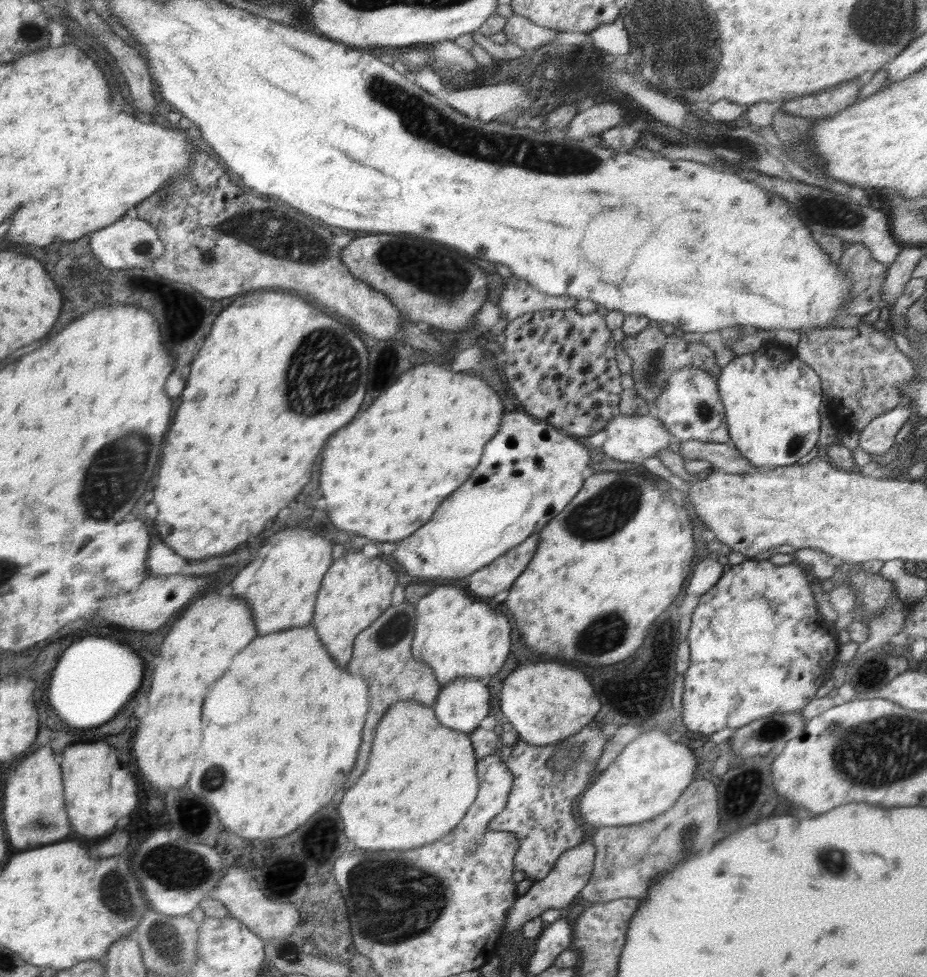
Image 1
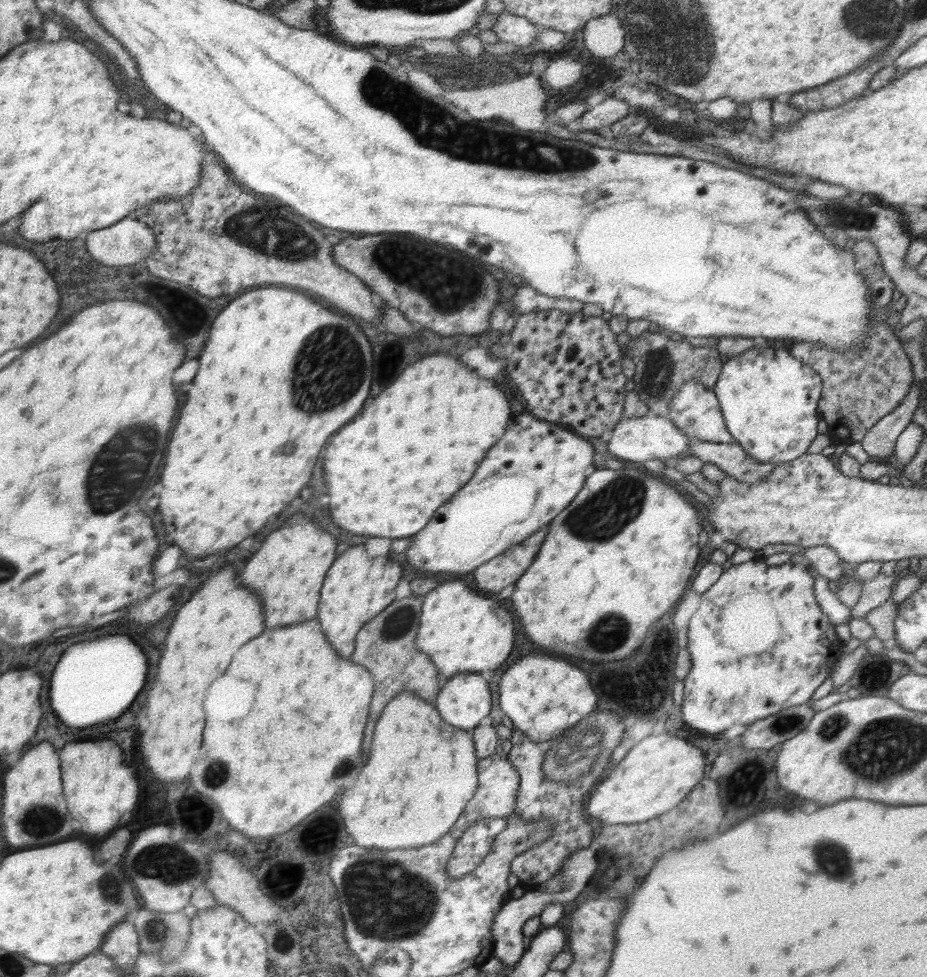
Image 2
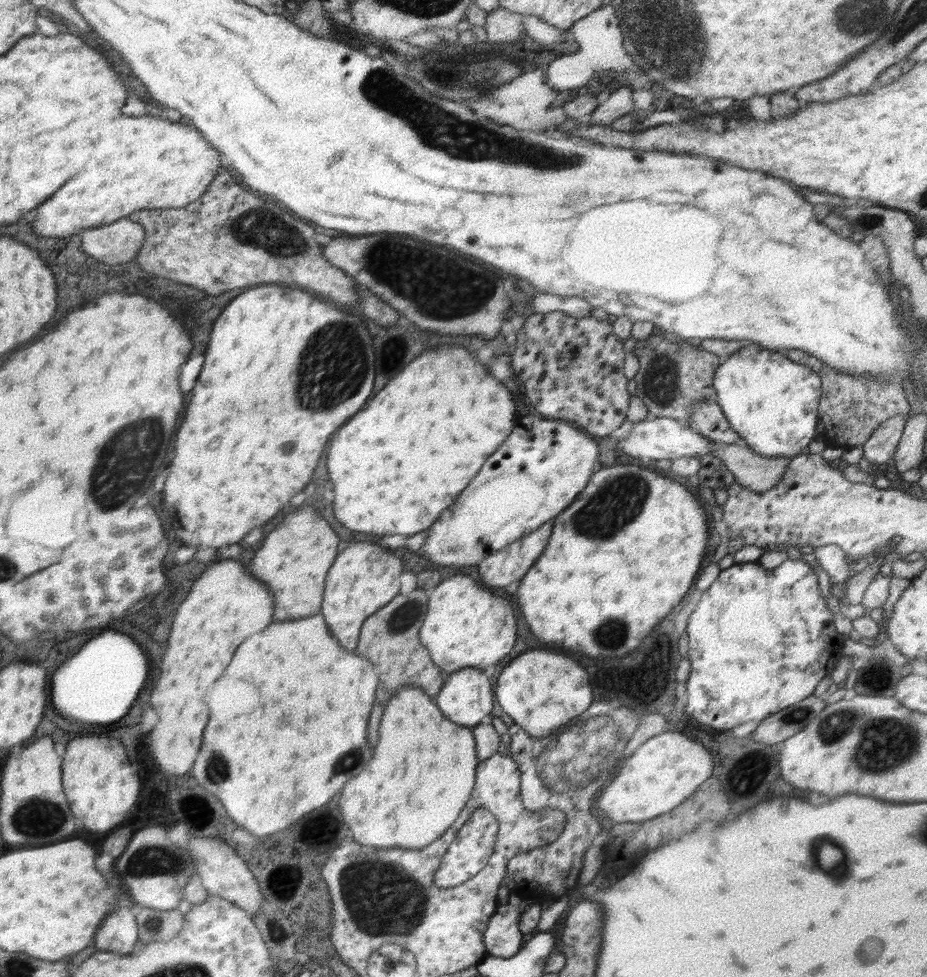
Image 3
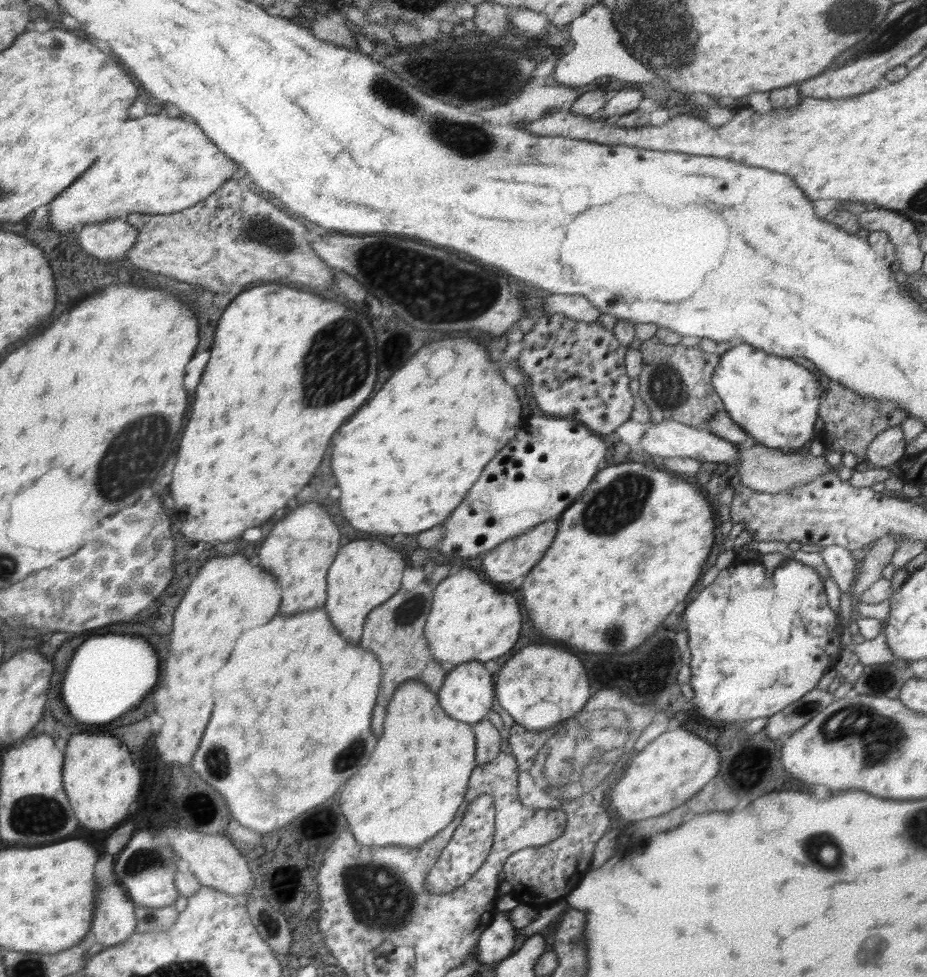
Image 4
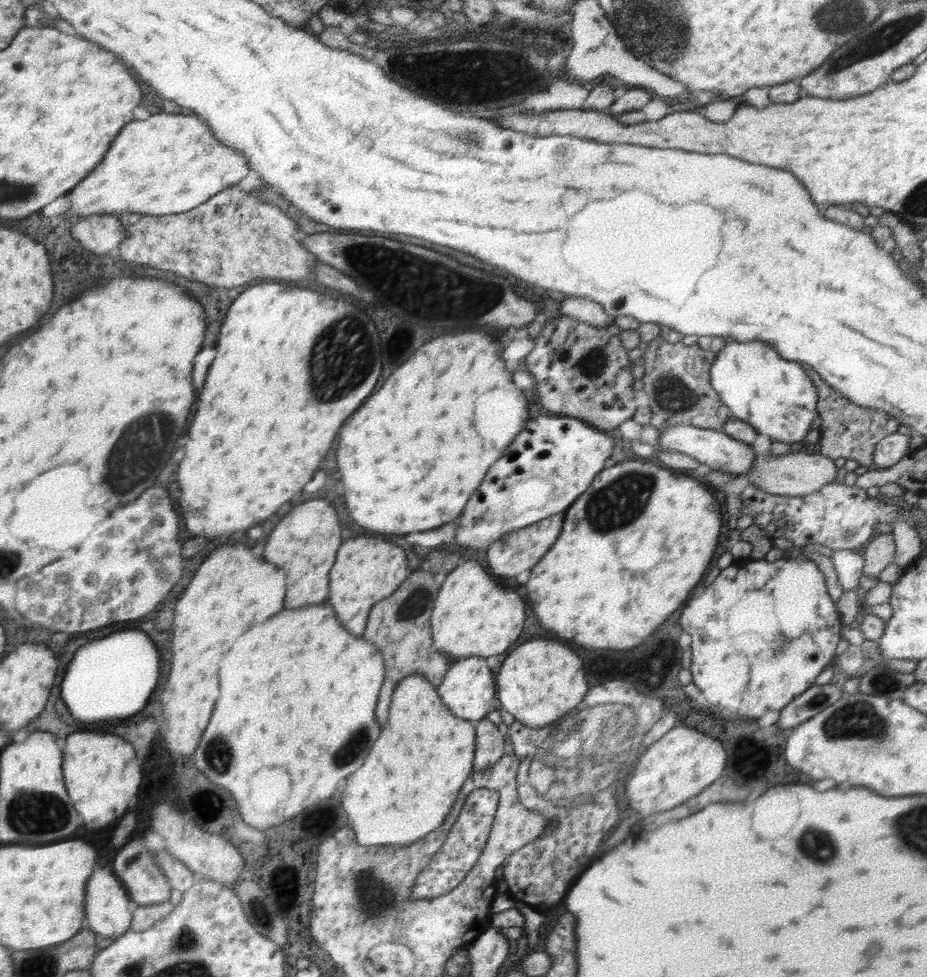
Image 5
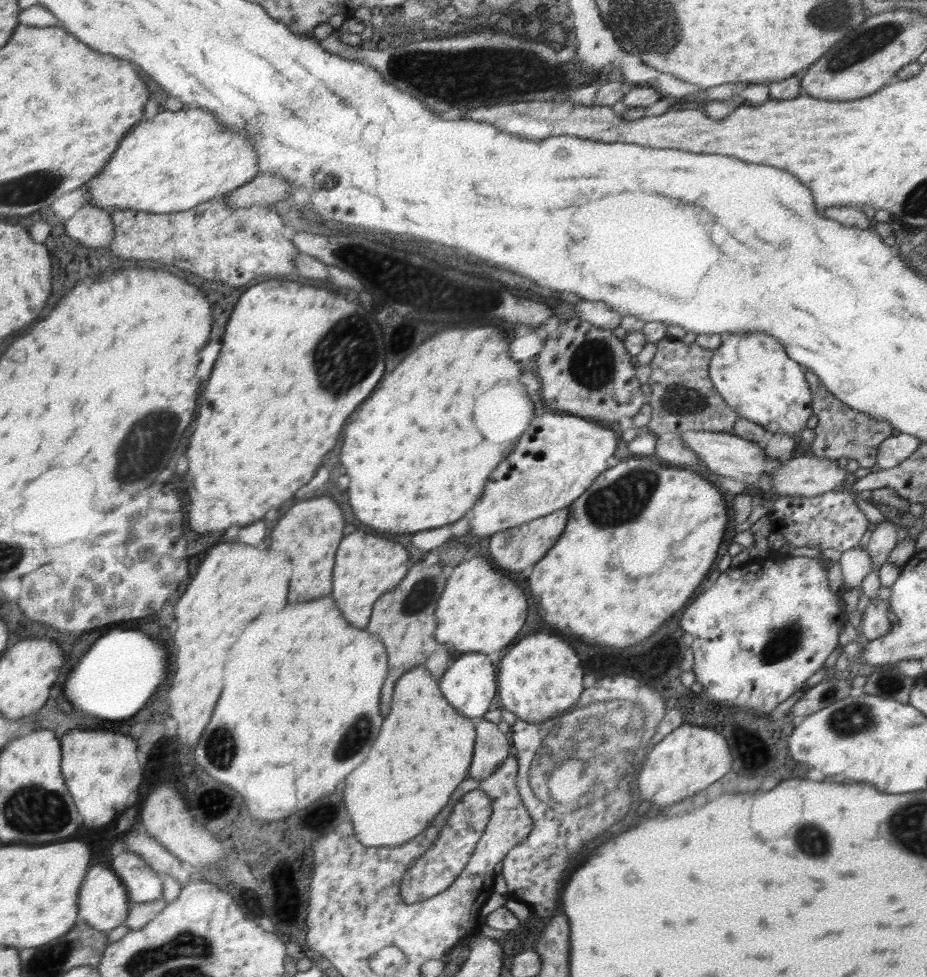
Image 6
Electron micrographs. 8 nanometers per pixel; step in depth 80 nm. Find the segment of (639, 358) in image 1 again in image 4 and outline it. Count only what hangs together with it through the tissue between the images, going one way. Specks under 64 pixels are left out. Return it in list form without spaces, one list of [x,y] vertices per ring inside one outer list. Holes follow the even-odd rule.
[[[654,335],[652,338],[643,342],[638,348],[642,358],[642,370],[637,376],[640,387],[639,392],[642,401],[648,407],[651,416],[651,422],[664,422],[665,420],[672,420],[681,422],[681,424],[703,428],[706,422],[713,417],[719,410],[724,411],[723,402],[716,394],[711,383],[711,374],[720,362],[720,356],[704,352],[699,345],[694,347],[686,347],[680,343],[675,345],[666,344]]]

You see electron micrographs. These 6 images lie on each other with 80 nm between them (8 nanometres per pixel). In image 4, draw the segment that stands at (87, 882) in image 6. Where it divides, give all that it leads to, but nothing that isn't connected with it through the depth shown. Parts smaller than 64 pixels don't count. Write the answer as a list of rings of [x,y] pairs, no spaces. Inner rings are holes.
[[[108,879],[99,880],[98,908],[95,922],[90,930],[92,942],[104,945],[104,948],[124,942],[136,930],[136,904],[129,898],[121,885],[115,885]]]

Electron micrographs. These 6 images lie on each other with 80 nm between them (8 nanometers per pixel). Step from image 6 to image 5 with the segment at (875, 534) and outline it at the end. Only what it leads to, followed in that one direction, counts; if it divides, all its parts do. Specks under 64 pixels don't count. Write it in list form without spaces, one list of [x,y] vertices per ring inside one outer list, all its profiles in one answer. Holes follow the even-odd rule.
[[[883,532],[879,535],[877,533],[860,551],[864,560],[863,574],[870,578],[878,578],[896,555],[892,533]]]

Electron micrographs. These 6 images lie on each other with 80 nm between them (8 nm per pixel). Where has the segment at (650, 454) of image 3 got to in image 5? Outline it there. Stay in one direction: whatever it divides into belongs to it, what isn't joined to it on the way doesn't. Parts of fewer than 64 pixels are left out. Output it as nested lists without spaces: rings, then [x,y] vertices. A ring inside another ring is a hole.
[[[678,425],[660,431],[658,446],[660,446],[660,449],[678,451],[693,456],[702,465],[730,474],[747,474],[755,461],[755,454],[749,443],[726,436],[720,430],[700,429],[691,425]]]

